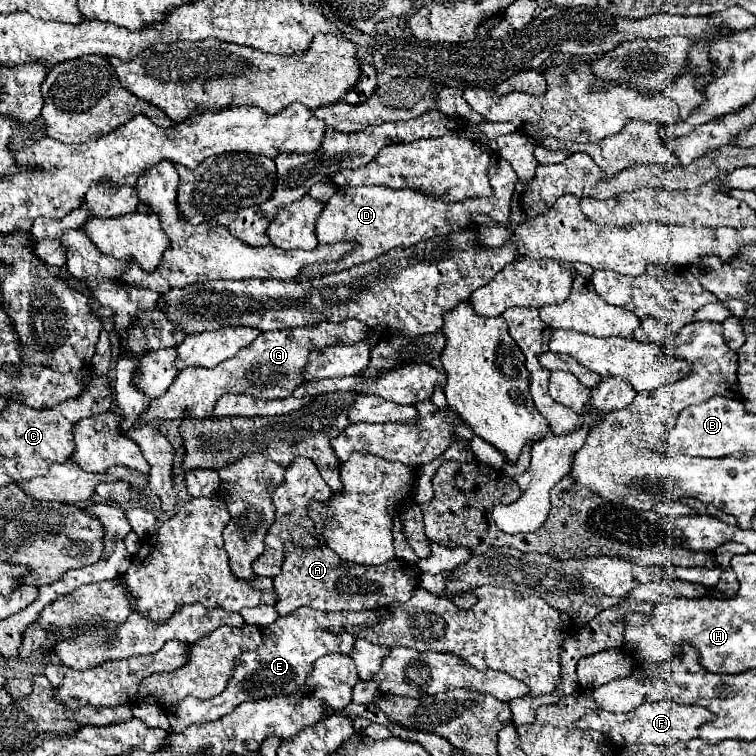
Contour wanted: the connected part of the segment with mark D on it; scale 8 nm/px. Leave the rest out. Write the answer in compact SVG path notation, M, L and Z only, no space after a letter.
M491 152L491 164L489 164L489 182L493 188L493 194L487 198L469 198L457 204L447 204L445 200L437 200L435 196L425 196L411 188L387 188L387 186L361 186L361 188L337 188L335 196L325 204L321 216L317 218L317 238L321 244L331 242L345 242L353 240L355 250L349 252L349 256L343 256L337 262L331 264L313 264L301 272L301 278L309 276L321 276L329 272L341 272L347 268L353 268L361 262L369 262L391 248L397 246L413 246L417 242L423 242L433 236L449 234L455 224L457 228L467 228L471 224L471 214L485 214L491 220L495 220L501 226L509 226L509 214L511 214L511 196L515 192L517 174L513 172L511 164L505 162L505 158Z

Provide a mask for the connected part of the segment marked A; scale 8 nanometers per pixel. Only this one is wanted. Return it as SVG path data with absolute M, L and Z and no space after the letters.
M293 542L285 544L285 562L281 572L273 578L279 602L275 606L277 614L291 614L299 606L309 606L325 612L339 610L373 610L381 606L391 606L397 602L407 602L413 590L419 586L421 570L417 564L405 564L401 560L389 560L381 566L339 566L339 556L323 548L297 550Z

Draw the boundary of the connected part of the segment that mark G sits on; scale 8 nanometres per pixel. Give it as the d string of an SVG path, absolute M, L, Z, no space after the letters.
M345 320L345 322L319 322L315 326L303 326L303 328L291 328L291 330L275 330L275 332L261 332L257 336L257 340L253 340L253 344L241 348L241 352L237 352L237 356L221 362L215 368L185 368L179 372L177 380L173 382L173 386L165 392L165 396L159 396L155 400L151 400L149 410L145 414L141 414L141 424L149 424L149 422L161 422L161 420L183 420L183 418L207 418L213 412L215 402L219 400L219 396L223 394L251 394L257 398L265 398L265 400L275 400L275 398L287 398L293 394L293 390L297 386L301 386L305 382L303 376L303 368L307 364L309 352L323 348L323 346L341 346L341 344L357 344L361 340L369 340L369 336L373 336L373 330L367 324L361 324L357 320Z

